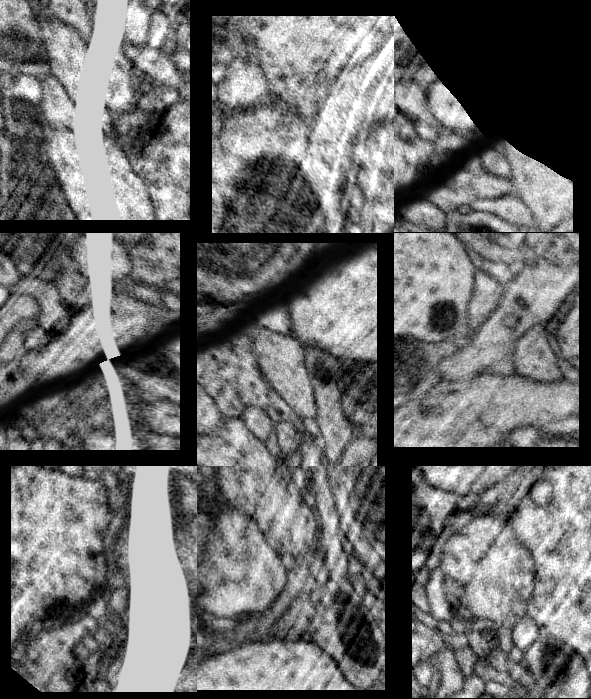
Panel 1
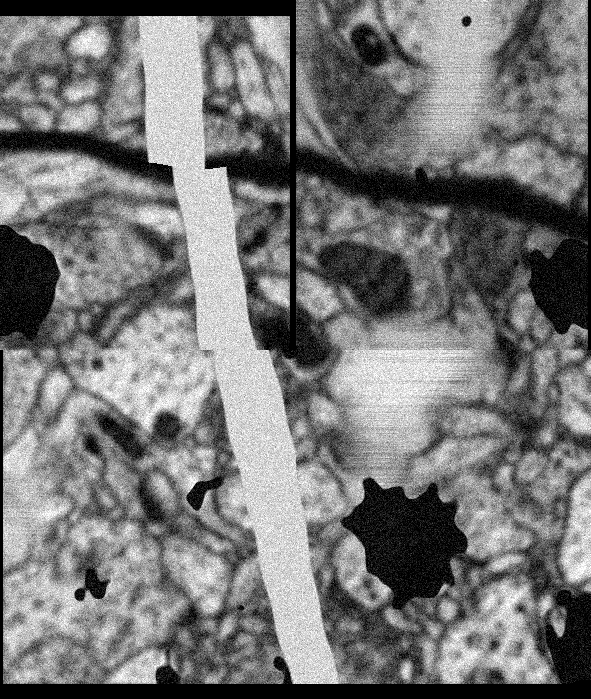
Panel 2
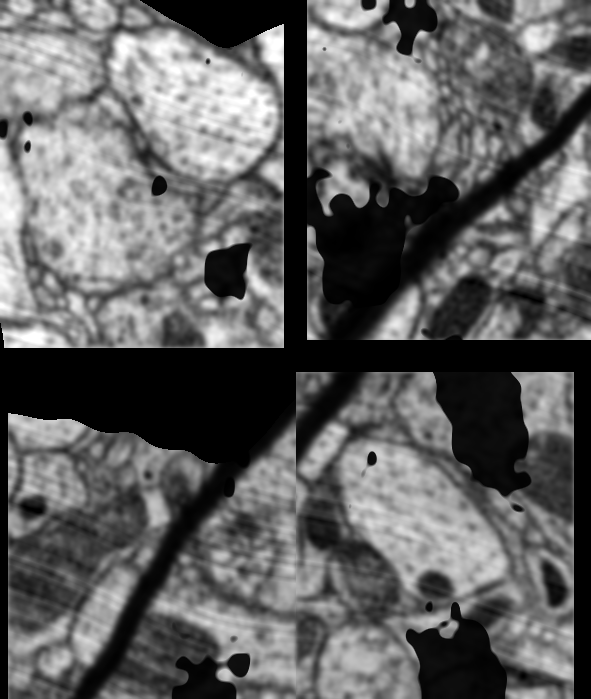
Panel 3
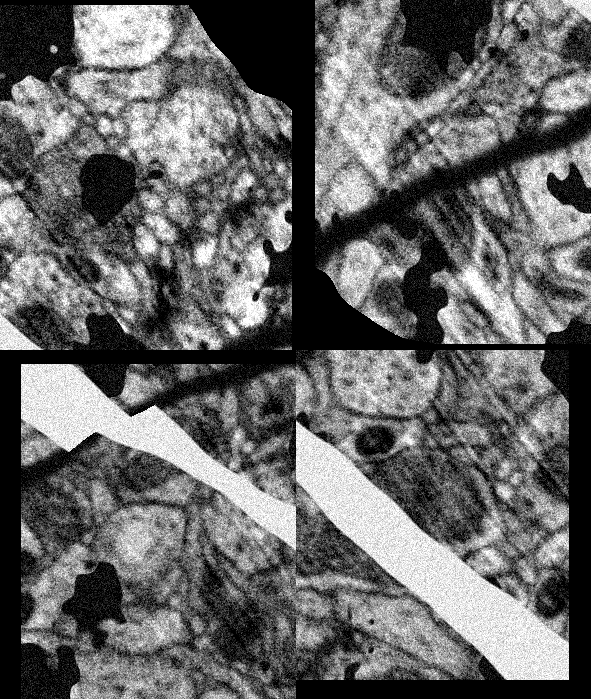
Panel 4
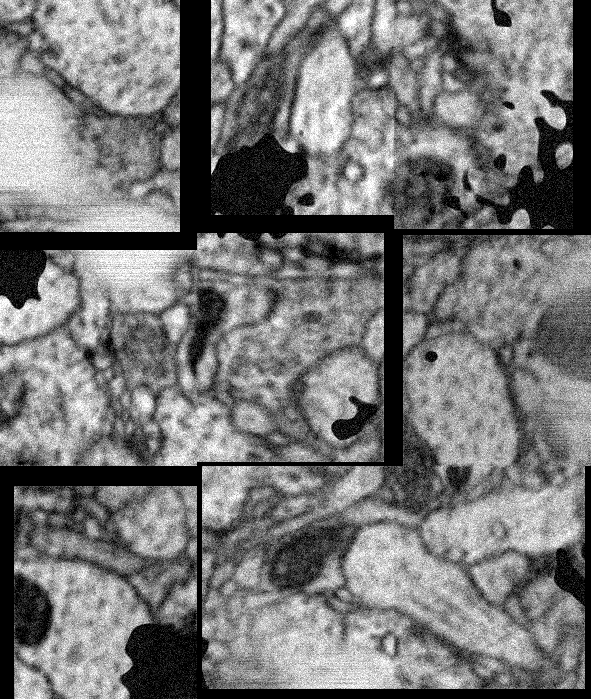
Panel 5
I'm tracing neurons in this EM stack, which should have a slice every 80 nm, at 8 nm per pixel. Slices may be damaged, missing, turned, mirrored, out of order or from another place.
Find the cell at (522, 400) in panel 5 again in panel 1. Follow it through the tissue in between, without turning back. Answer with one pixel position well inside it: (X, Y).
(424, 213)

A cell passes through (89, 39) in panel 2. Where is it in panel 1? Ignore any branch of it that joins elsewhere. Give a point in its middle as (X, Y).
(136, 17)

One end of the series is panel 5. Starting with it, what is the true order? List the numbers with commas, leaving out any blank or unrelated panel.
5, 1, 3, 4, 2

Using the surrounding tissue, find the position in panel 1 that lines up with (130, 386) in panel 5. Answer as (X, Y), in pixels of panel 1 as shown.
(65, 436)

